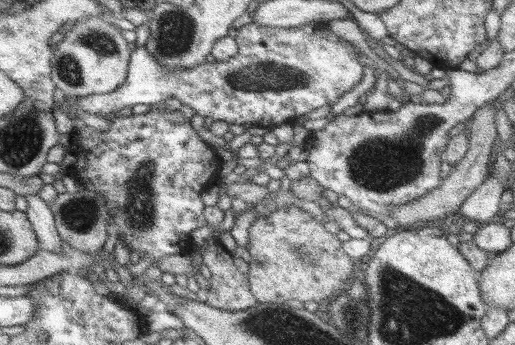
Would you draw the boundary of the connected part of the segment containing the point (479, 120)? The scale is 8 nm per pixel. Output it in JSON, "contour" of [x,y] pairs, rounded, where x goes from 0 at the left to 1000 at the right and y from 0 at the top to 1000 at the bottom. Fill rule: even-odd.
{"contour":[[[957,296],[944,301],[924,319],[913,357],[911,429],[901,455],[883,472],[866,513],[858,510],[852,539],[827,559],[802,586],[755,600],[755,623],[777,652],[777,658],[798,658],[802,646],[823,646],[823,641],[850,641],[866,635],[872,623],[889,617],[897,591],[944,525],[953,501],[950,487],[951,449],[959,414],[967,414],[965,374],[961,365],[961,333],[965,316]]]}

